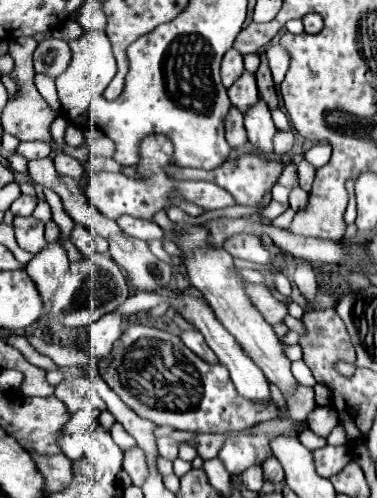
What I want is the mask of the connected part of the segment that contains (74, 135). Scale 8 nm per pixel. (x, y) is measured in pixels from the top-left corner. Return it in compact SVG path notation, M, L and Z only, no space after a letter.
M74 125L68 127L68 131L66 131L66 135L64 135L64 141L66 141L66 145L70 145L70 147L82 147L82 145L86 143L84 133L82 133L78 127L74 127Z

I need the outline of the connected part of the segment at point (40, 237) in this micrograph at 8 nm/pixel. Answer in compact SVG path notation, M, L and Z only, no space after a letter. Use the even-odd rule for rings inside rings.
M32 215L28 217L16 217L14 219L14 233L16 233L16 241L18 245L36 255L38 251L44 249L46 239L44 239L44 223Z

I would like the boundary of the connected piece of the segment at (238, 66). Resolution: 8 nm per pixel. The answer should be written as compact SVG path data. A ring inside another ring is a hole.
M230 49L222 59L222 83L230 87L236 81L236 77L240 77L240 73L244 73L242 53L238 53L236 49Z

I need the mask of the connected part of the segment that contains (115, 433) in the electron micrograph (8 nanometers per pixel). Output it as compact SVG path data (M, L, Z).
M114 423L110 435L112 435L112 439L116 441L116 445L118 445L122 451L128 451L128 449L134 449L134 447L136 447L134 437L132 437L120 423Z

